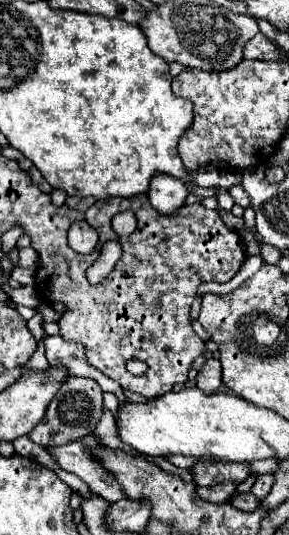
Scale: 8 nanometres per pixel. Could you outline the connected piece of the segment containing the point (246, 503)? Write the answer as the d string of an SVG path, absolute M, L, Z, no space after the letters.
M237 493L231 503L241 509L241 511L255 511L257 505L259 505L259 499L253 495L253 493Z

